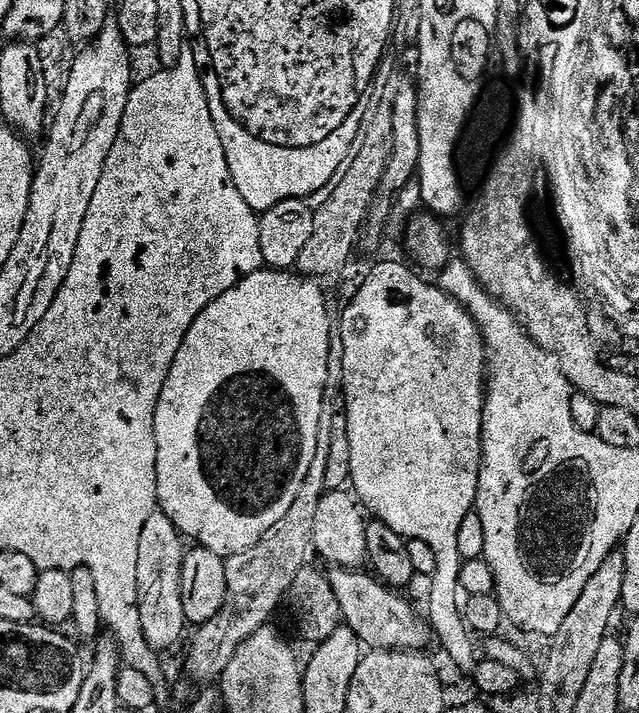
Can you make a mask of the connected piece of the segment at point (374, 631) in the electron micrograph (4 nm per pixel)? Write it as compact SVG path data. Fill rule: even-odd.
M333 567L328 572L328 577L330 578L330 584L334 586L334 595L338 598L343 623L360 639L360 643L365 649L377 652L423 653L425 651L424 647L430 642L433 643L434 633L427 619L421 613L419 616L412 609L411 602L400 597L403 595L399 591L389 588L387 584L377 579L371 571Z

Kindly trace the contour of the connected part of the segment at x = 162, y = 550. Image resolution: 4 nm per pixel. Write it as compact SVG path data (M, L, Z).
M152 512L142 528L138 544L138 602L142 614L142 628L146 642L157 650L172 648L184 636L186 621L182 610L182 562L186 542L168 515Z

